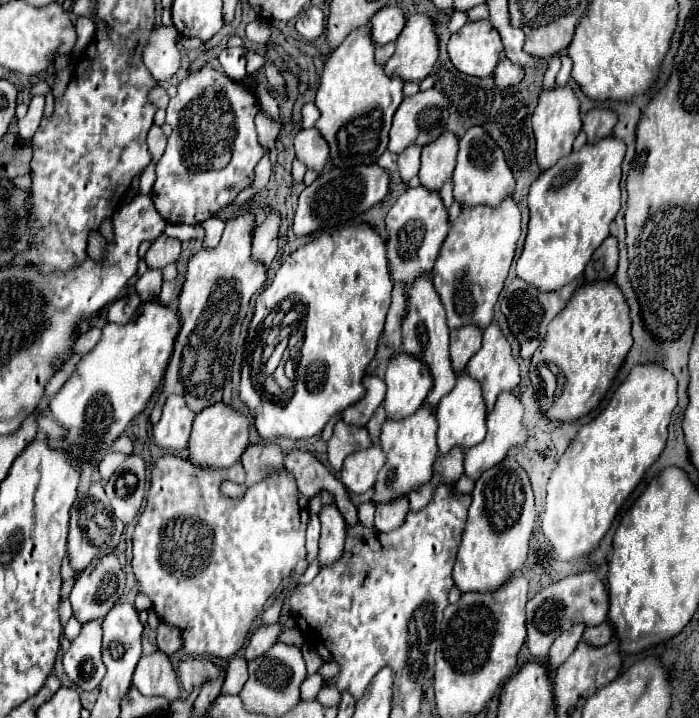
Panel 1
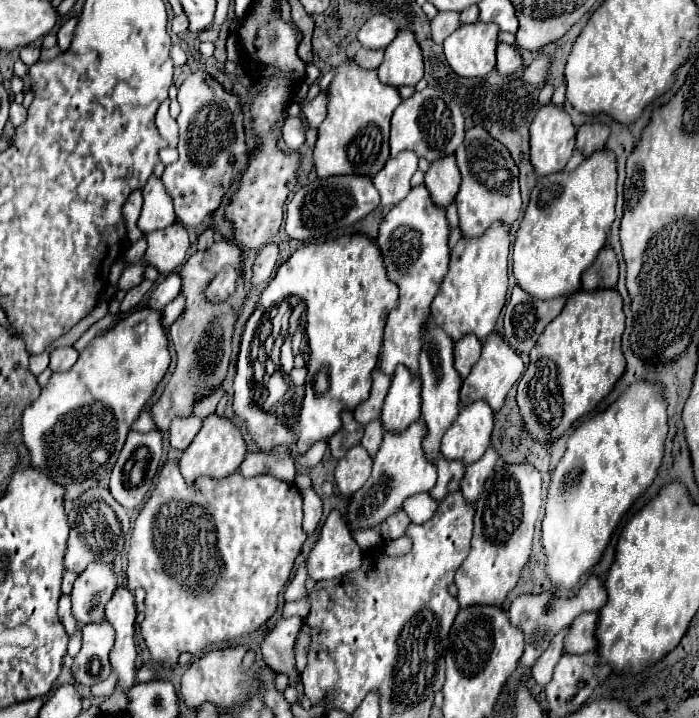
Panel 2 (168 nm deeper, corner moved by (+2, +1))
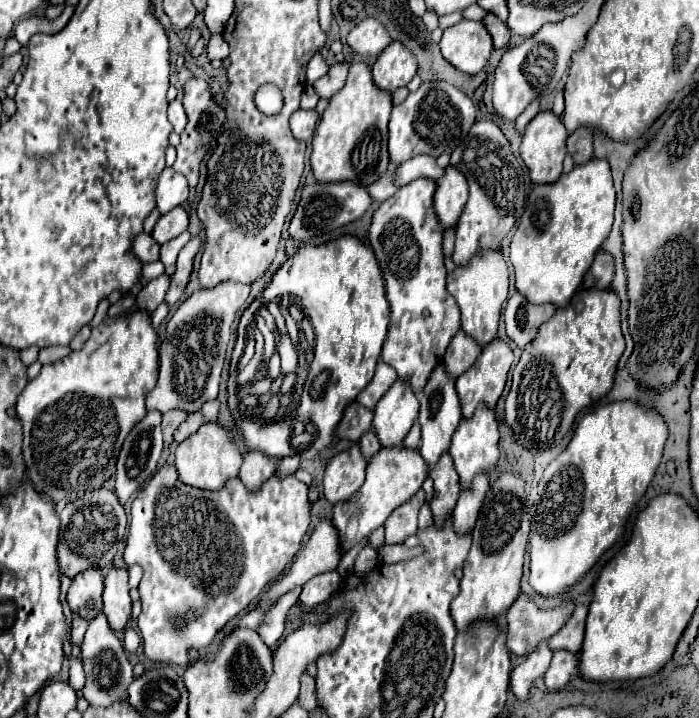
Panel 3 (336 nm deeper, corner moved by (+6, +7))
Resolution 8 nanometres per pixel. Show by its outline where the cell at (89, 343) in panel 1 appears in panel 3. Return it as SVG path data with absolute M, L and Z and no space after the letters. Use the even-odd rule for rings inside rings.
M55 346L55 348L43 348L43 350L39 352L39 362L41 362L41 364L53 364L53 362L65 358L69 352L71 352L71 350L69 350L67 346L65 346L65 348L59 348L59 346Z

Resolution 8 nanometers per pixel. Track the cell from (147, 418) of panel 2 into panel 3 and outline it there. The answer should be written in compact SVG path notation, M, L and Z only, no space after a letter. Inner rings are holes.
M223 282L215 288L199 288L181 302L167 322L167 336L159 350L159 378L155 388L145 396L147 410L159 410L161 414L173 408L195 412L201 410L207 400L217 398L225 350L229 344L229 328L247 296L247 284Z

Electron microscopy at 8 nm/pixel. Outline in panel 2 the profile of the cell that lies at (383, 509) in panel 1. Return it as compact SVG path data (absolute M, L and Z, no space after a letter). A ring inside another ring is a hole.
M399 510L399 514L393 514L391 518L387 518L387 520L381 524L383 538L399 538L399 536L403 536L409 524L411 524L409 516L407 516L403 510Z

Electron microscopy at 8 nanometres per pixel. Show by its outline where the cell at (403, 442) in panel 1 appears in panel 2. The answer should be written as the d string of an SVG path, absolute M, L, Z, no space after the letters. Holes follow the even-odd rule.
M421 422L411 424L401 434L391 434L391 432L385 434L383 444L375 456L371 478L361 490L357 490L357 494L349 502L345 524L351 534L357 530L367 530L381 524L385 518L399 512L403 508L403 502L409 496L419 494L419 492L429 492L435 486L437 470L433 462L425 460L423 436L425 436L425 426Z

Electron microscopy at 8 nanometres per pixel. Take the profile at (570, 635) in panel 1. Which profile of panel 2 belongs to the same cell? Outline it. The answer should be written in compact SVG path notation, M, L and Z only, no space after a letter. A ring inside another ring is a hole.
M561 630L561 632L551 640L549 648L537 658L535 666L531 668L531 676L533 676L533 680L535 680L537 684L545 686L545 684L551 680L553 670L555 670L555 664L557 664L559 658L563 656L563 638L565 638L565 634L567 634L567 630Z

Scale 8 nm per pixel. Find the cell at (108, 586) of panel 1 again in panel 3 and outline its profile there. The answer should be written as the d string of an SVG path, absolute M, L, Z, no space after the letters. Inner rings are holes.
M89 568L75 576L67 592L71 612L79 614L83 620L93 620L101 612L103 580L105 576L99 568Z

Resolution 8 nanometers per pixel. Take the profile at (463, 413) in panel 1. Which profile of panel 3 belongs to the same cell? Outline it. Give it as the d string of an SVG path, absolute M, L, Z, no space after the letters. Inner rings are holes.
M483 404L483 408L479 408L479 412L475 412L475 416L471 416L471 420L463 418L459 422L459 428L455 430L455 436L451 438L451 446L449 446L449 454L455 462L455 470L459 474L461 486L469 488L473 476L483 470L489 472L499 458L499 430L497 430L497 420L495 420L495 412L491 408L487 408Z

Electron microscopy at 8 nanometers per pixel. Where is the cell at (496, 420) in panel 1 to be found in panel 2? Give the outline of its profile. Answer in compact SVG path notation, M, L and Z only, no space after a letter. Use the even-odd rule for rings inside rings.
M491 446L491 450L487 450L487 454L479 462L475 462L467 468L467 472L463 476L463 482L461 482L461 492L463 492L463 498L469 506L473 506L477 502L479 494L483 492L485 480L491 476L497 458L499 458L499 454Z

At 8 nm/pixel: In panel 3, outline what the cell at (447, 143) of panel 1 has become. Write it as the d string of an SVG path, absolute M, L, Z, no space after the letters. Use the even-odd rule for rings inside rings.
M447 166L443 176L437 180L437 190L433 196L433 206L443 228L451 228L457 224L465 202L467 202L467 180L457 168Z

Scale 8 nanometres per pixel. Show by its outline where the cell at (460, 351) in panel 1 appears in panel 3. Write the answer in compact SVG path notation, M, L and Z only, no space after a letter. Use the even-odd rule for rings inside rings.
M461 330L455 336L455 340L451 340L451 344L449 344L447 352L445 352L445 358L443 358L447 374L453 376L453 378L463 374L475 362L479 352L481 352L479 344L475 344L475 340Z

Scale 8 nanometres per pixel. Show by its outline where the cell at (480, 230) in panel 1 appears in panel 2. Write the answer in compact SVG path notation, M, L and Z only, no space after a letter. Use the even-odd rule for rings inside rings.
M499 222L491 226L491 230L483 234L483 238L461 238L457 246L451 250L449 270L441 282L439 294L431 304L431 314L433 314L433 322L441 326L453 340L463 338L465 334L475 334L483 342L495 330L495 322L499 318L499 312L505 304L505 294L507 294L507 280L509 280L507 258L509 258L509 228L499 226Z

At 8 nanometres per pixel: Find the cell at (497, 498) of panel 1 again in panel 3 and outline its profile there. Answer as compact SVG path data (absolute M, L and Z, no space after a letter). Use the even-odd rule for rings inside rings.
M501 472L491 482L479 518L471 530L473 544L463 564L463 578L459 582L461 592L451 602L451 616L459 630L479 618L495 620L515 602L519 594L523 556L529 544L529 528L531 516L525 504L525 482L517 474Z

